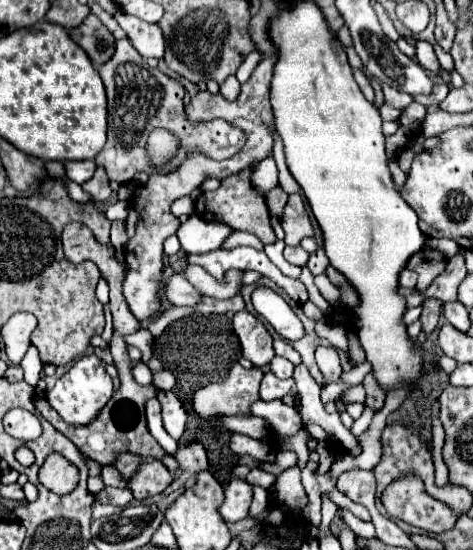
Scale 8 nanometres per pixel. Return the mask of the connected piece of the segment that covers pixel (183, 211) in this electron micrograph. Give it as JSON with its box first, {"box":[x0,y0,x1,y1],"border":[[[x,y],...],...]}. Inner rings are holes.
{"box":[171,195,193,217],"border":[[[189,195],[177,199],[177,201],[173,203],[171,211],[173,211],[175,217],[179,217],[179,215],[191,215],[191,213],[193,213],[193,199],[191,199]]]}

